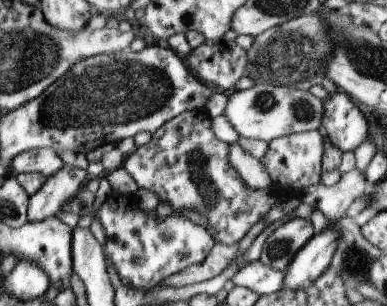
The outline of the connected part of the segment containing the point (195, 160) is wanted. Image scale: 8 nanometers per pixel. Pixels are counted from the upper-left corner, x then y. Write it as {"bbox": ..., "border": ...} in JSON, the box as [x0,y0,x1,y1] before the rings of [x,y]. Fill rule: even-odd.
{"bbox":[124,108,276,245],"border":[[[205,108],[198,111],[186,111],[167,122],[152,133],[148,144],[137,148],[126,156],[124,168],[139,189],[152,191],[159,201],[171,205],[173,212],[181,214],[183,210],[194,210],[207,220],[206,232],[215,243],[223,245],[238,244],[261,218],[271,211],[276,202],[273,189],[255,189],[249,187],[237,170],[230,164],[228,153],[230,145],[219,141],[212,130],[212,120]],[[163,166],[163,180],[171,184],[173,176],[189,176],[191,186],[177,186],[169,192],[157,192],[151,186],[151,176],[157,168]]]}

